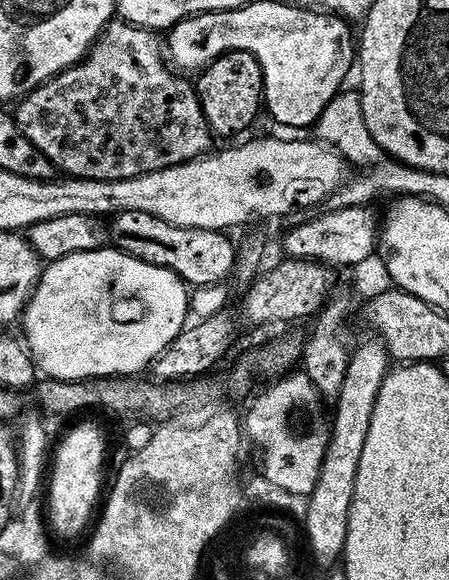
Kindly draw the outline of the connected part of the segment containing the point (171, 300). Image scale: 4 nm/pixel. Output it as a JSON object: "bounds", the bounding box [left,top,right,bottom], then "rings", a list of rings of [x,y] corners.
{"bounds":[23,246,190,381],"rings":[[[115,246],[66,254],[66,258],[43,265],[36,289],[24,305],[23,339],[37,369],[45,377],[61,381],[90,380],[92,377],[132,378],[143,368],[145,371],[185,327],[190,316],[189,295],[189,289],[176,273],[142,262]]]}

